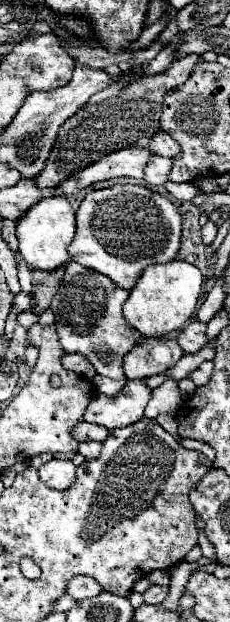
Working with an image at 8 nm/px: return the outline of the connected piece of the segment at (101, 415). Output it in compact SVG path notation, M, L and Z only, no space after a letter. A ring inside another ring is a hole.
M128 381L126 387L114 397L106 397L102 393L94 395L84 413L84 419L88 423L102 425L108 431L132 425L144 417L150 395L152 391L142 381Z

